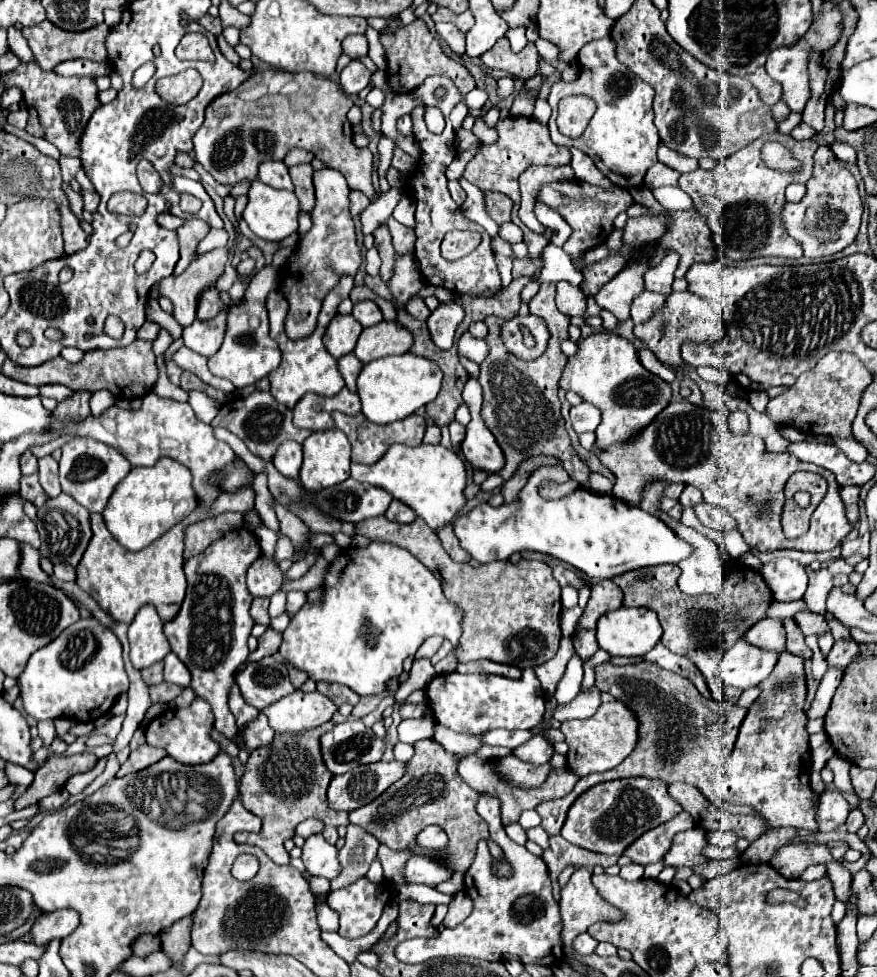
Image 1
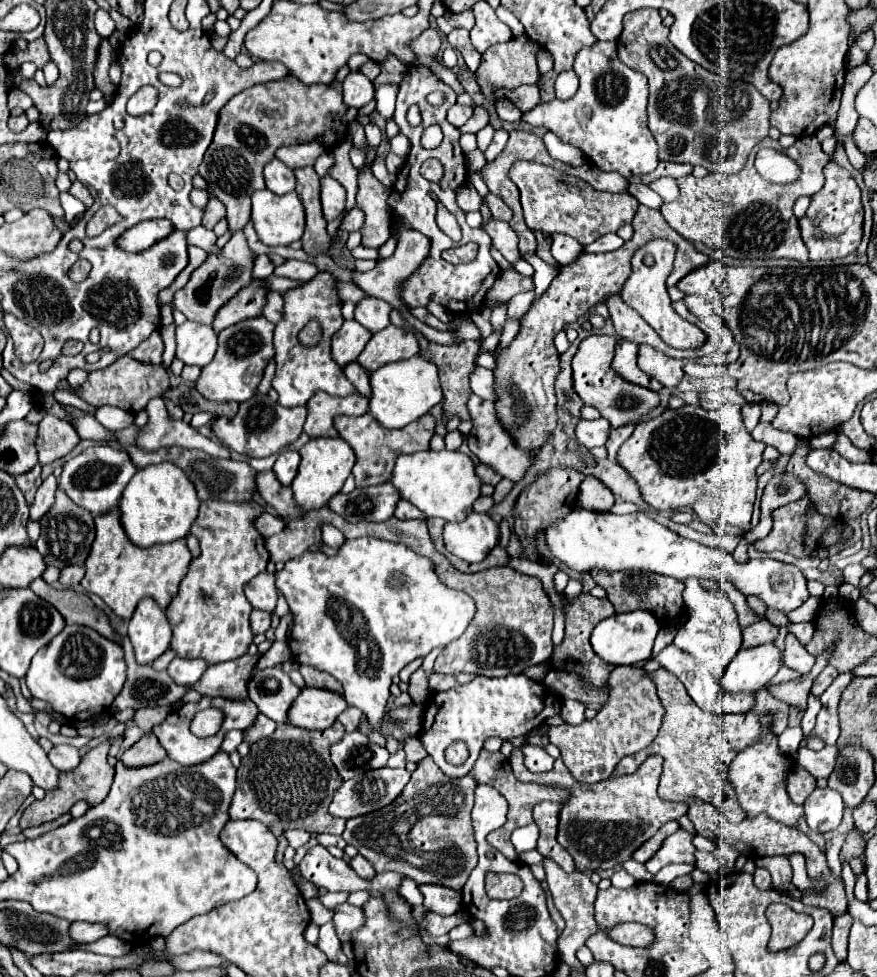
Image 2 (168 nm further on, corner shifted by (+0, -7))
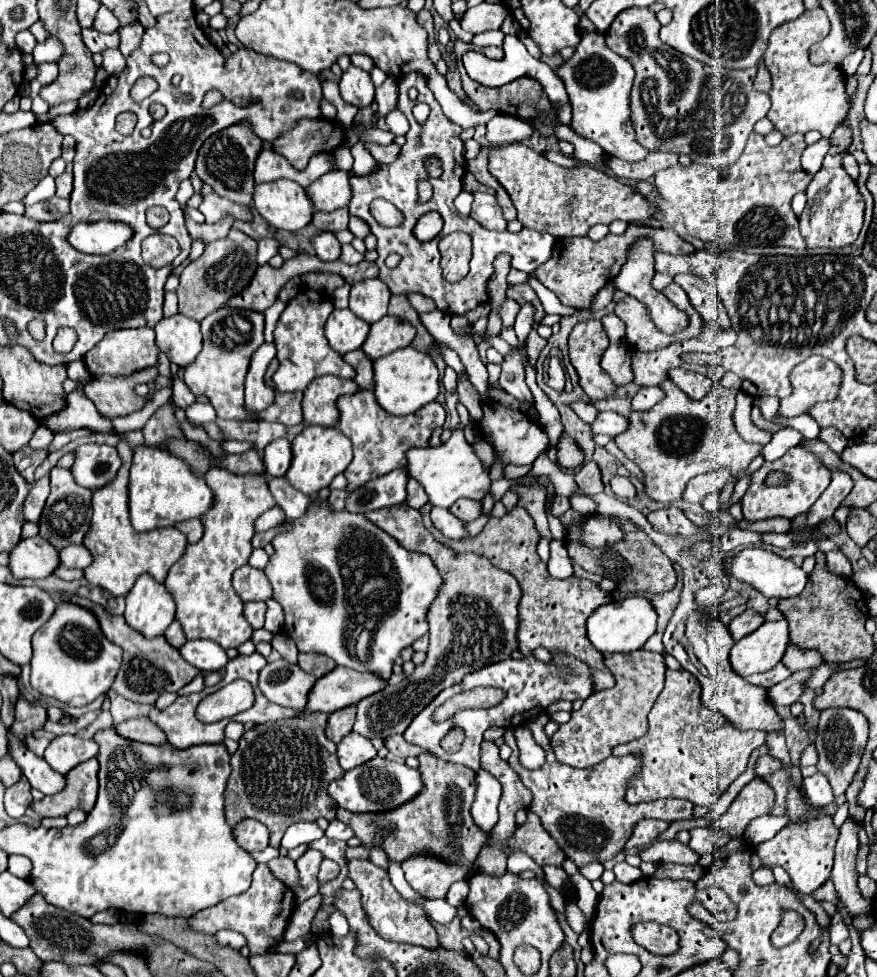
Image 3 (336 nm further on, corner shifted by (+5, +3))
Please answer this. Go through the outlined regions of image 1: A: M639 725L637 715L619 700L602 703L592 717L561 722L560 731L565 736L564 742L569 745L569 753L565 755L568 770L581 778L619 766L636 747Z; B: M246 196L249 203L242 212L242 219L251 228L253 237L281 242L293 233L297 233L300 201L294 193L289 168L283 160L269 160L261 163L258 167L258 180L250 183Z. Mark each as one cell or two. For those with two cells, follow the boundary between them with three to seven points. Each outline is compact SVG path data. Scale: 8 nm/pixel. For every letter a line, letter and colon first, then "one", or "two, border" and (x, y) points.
A: one
B: two, border (258, 180), (260, 179), (275, 188), (293, 191)

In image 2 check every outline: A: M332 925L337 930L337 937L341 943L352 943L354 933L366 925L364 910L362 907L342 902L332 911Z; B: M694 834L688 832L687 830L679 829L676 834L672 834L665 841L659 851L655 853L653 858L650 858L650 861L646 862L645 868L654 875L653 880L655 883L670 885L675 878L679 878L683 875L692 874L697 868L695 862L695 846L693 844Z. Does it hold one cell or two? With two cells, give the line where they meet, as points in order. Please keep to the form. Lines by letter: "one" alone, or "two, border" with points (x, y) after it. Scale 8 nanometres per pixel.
A: one
B: two, border (694, 863), (669, 863), (654, 875)

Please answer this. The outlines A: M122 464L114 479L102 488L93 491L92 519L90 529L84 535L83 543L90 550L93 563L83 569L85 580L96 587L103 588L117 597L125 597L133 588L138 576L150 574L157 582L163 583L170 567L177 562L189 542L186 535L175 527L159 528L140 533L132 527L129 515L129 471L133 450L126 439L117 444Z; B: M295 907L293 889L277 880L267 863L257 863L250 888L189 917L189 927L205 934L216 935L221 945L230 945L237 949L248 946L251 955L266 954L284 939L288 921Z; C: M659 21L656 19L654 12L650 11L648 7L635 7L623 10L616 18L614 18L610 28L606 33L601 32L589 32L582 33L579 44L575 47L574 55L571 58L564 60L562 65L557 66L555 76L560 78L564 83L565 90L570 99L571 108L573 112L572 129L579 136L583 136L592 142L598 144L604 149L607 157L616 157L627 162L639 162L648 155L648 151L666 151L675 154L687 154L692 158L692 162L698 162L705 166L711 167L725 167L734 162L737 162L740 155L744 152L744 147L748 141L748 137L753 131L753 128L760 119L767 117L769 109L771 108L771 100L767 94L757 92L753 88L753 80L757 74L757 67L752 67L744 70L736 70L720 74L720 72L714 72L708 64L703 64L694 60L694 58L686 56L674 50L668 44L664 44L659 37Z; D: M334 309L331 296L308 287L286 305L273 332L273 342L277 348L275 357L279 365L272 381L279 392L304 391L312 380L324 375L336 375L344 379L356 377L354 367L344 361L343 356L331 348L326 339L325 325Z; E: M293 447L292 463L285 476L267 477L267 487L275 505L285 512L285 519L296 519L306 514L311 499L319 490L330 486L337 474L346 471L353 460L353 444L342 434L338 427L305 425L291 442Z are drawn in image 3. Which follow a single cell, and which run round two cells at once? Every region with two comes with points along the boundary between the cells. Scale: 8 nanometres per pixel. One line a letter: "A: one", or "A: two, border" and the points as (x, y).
A: one
B: two, border (216, 934), (223, 928), (234, 929), (242, 934), (247, 945)
C: two, border (605, 33), (604, 43), (633, 68), (629, 120), (634, 138), (649, 150)
D: one
E: two, border (285, 476), (295, 487), (311, 498)

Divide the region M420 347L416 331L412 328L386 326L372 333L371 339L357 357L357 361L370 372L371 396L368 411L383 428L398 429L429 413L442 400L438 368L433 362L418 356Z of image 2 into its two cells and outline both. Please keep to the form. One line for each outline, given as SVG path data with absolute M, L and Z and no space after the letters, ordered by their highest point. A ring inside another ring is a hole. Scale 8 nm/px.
M390 324L383 330L372 333L356 362L371 373L390 362L412 358L419 352L420 347L414 329L399 328Z
M413 356L390 362L370 373L371 396L368 411L383 428L398 429L429 413L442 400L438 368L433 362Z

